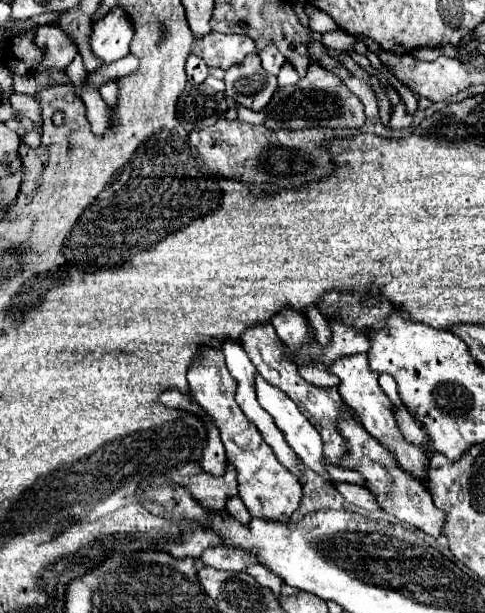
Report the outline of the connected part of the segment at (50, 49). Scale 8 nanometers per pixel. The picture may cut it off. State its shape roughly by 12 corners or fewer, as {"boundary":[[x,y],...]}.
{"boundary":[[43,25],[35,45],[45,49],[35,73],[63,71],[77,43],[57,25]]}

